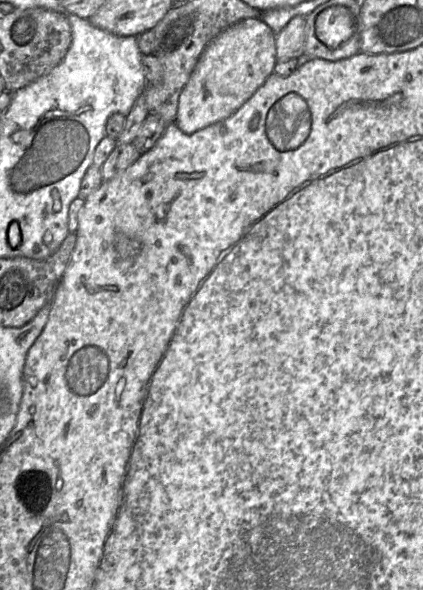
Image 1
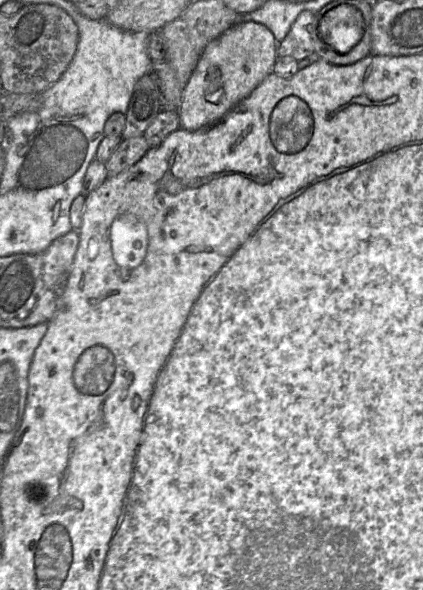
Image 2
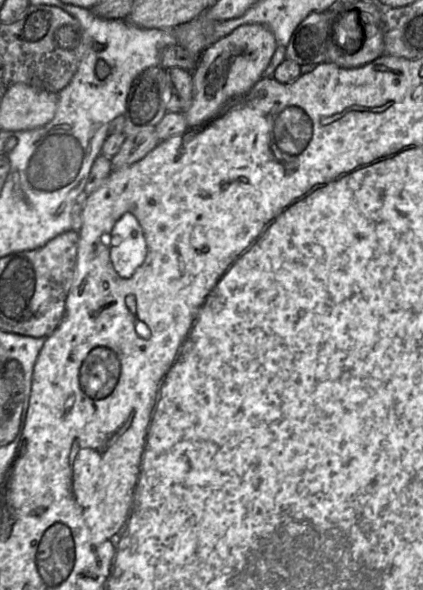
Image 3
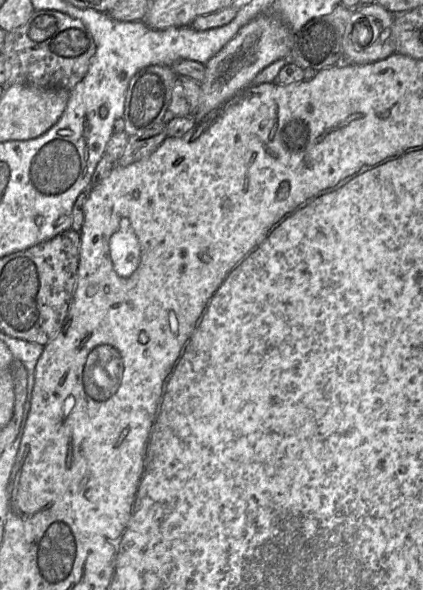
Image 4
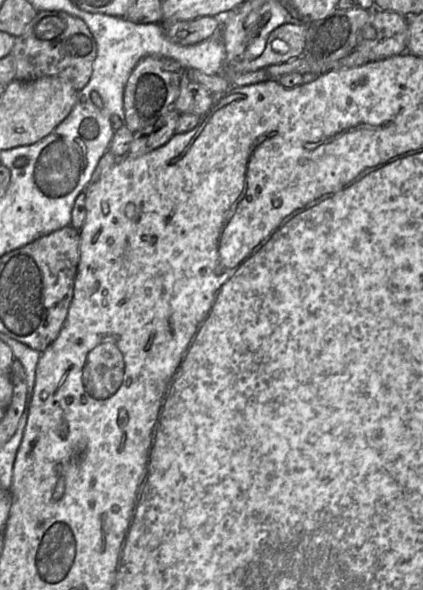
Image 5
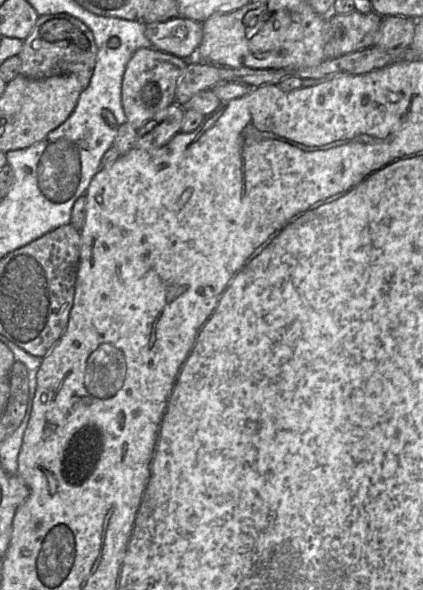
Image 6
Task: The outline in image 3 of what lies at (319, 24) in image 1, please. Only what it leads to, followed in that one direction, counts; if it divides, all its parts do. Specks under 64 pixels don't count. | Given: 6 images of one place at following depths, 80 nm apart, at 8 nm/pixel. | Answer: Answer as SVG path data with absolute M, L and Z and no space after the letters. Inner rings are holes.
M345 11L336 17L332 26L332 39L347 52L360 49L364 40L364 29L358 11Z

